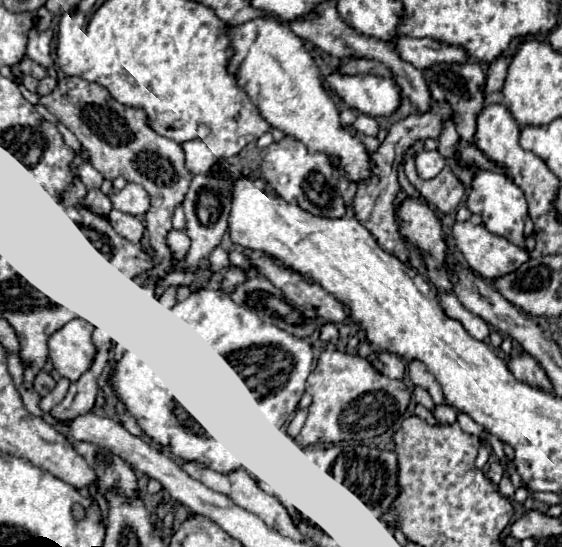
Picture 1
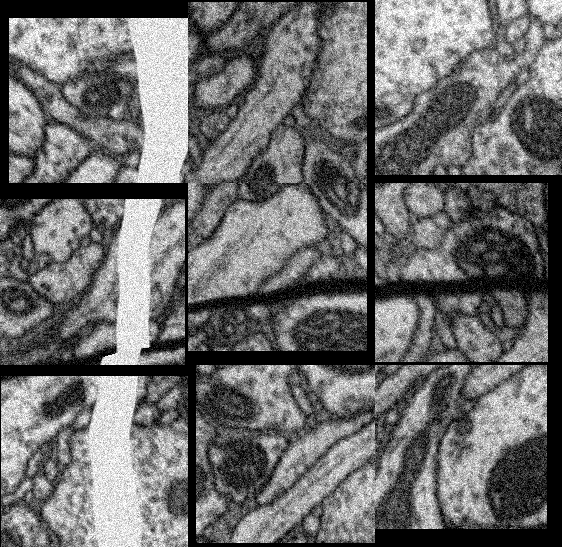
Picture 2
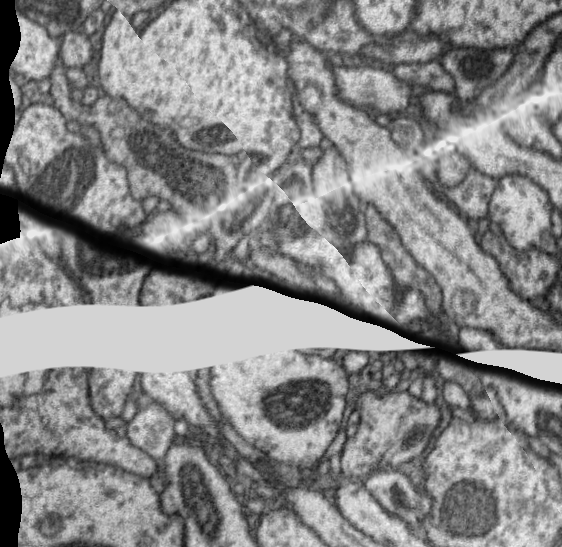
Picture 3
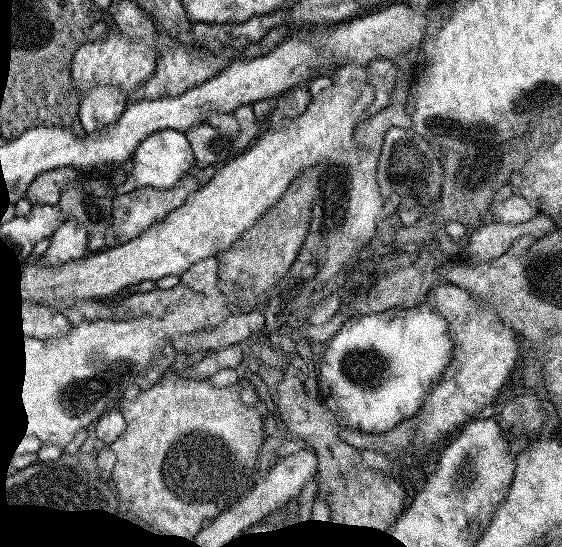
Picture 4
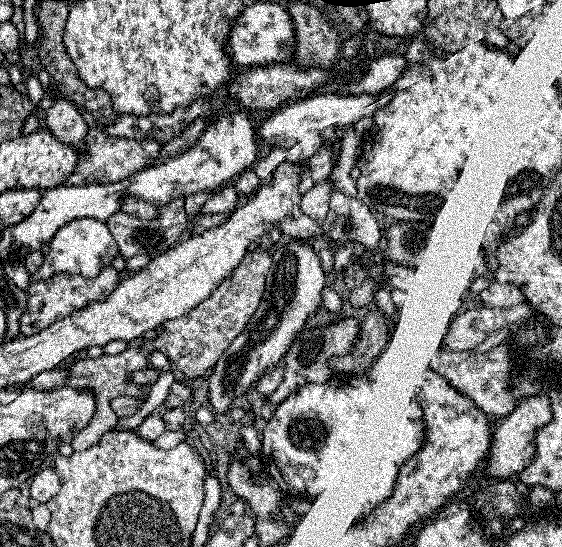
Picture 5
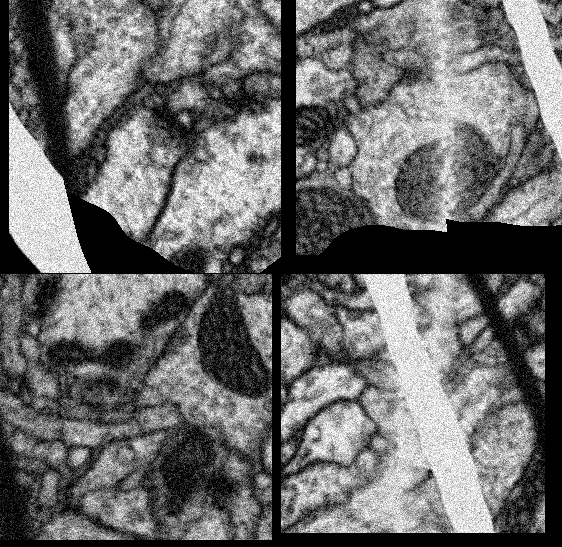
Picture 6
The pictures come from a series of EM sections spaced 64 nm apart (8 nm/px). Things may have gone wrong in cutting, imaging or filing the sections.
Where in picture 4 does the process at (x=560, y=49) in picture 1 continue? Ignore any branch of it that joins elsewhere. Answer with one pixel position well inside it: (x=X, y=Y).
(x=132, y=20)

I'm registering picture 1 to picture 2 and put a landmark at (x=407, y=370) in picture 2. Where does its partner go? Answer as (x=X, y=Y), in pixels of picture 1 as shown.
(x=140, y=450)

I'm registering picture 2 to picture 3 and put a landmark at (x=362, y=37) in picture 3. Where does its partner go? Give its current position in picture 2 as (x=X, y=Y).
(x=242, y=17)

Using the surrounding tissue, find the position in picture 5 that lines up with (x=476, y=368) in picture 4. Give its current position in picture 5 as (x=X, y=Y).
(x=452, y=451)

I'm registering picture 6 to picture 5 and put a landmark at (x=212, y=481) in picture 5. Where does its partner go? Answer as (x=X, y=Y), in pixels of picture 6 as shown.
(x=520, y=98)

